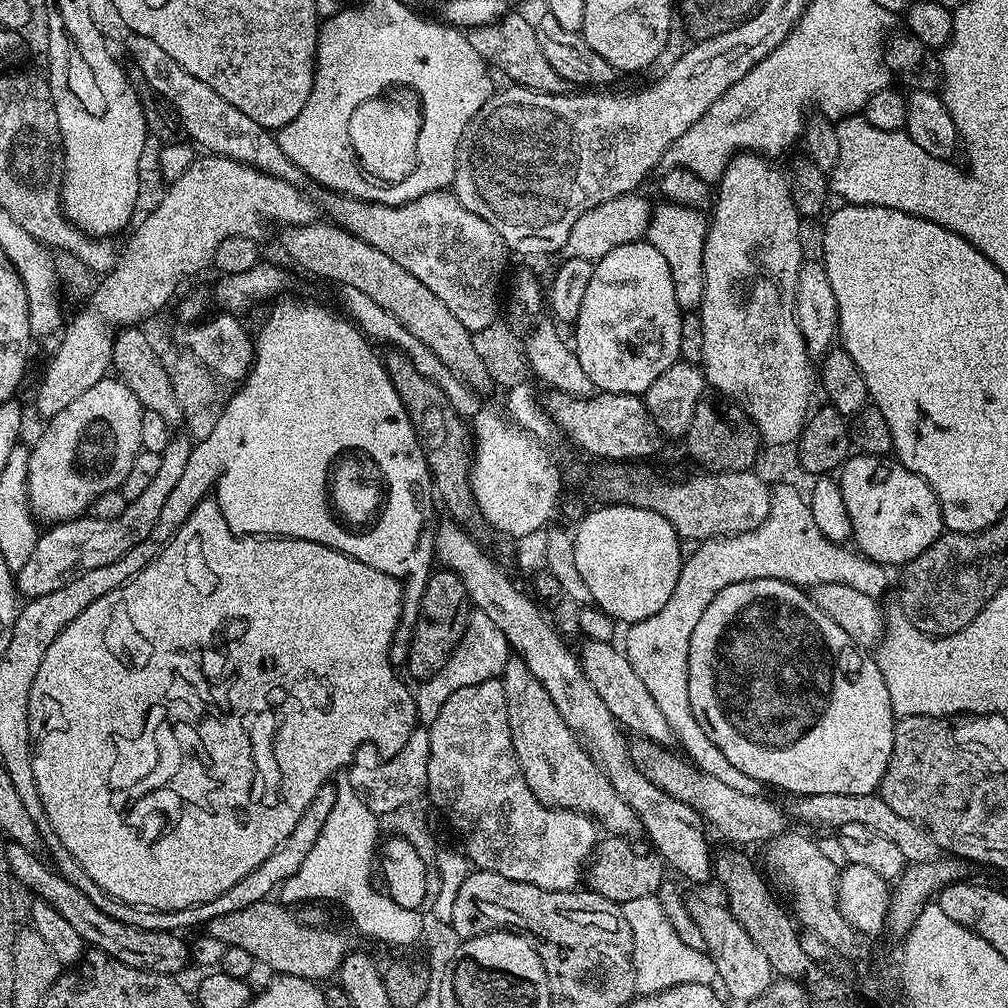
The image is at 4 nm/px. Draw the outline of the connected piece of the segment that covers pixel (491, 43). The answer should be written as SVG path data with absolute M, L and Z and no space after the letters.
M513 10L500 20L489 24L483 24L477 28L467 29L466 35L470 46L474 46L475 52L484 60L484 63L505 72L513 85L521 88L529 88L535 92L545 92L555 96L565 95L569 91L568 81L562 79L558 73L546 62L546 54L542 54L542 46L538 42L536 24L528 21L520 13Z

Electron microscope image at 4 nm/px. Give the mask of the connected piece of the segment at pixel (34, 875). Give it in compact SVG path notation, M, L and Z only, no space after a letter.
M9 843L7 847L6 858L13 881L19 887L21 884L22 887L29 888L35 899L54 906L54 910L58 910L58 914L62 914L62 918L70 922L71 928L78 933L78 938L82 938L89 949L104 952L110 958L121 960L126 966L134 966L134 970L157 972L170 977L180 974L176 972L183 970L184 963L186 965L189 963L190 944L187 939L183 940L183 935L136 928L132 924L110 918L110 914L98 910L98 906L94 906L94 902L90 902L90 898L86 898L82 890L66 882L66 878L60 875L55 867L47 863L44 865L37 853L26 850L26 846L21 844Z

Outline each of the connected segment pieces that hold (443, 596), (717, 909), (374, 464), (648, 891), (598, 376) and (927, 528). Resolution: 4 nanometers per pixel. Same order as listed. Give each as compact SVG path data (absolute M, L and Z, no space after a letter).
M433 571L428 578L428 585L422 598L420 621L412 631L412 645L406 671L413 676L413 681L428 680L434 674L438 674L442 666L446 666L450 654L456 649L456 644L466 630L469 611L470 601L462 578L452 571Z
M692 898L688 900L688 909L694 922L698 922L698 930L702 930L702 938L706 938L706 951L716 967L719 987L729 997L732 995L741 1002L753 1000L764 993L772 985L774 973L770 962L766 962L766 954L762 954L762 950L754 946L754 938L742 930L742 922L738 922L723 903L711 904L708 900Z
M360 444L345 445L343 448L336 448L332 456L328 457L328 463L324 471L324 504L328 512L329 520L336 524L340 531L348 533L349 536L368 536L371 532L380 528L380 522L385 513L390 510L390 498L392 483L388 479L384 468L379 469L380 462L376 460L376 455L368 448L361 447Z
M605 835L586 868L586 884L591 891L597 892L610 902L623 905L634 902L634 898L646 898L659 893L666 882L666 865L655 851L643 852L635 848L631 839L622 836Z
M647 239L614 246L610 254L595 261L590 287L586 290L582 310L578 310L574 325L574 351L593 389L640 396L654 386L658 377L666 374L666 370L670 370L670 366L680 359L681 315L682 309L674 298L674 278L670 274L670 266L666 266L666 258L662 258L662 254L658 254Z
M849 455L838 472L842 498L845 499L846 514L852 527L851 539L856 540L855 547L860 555L885 566L903 566L909 564L922 550L926 550L945 531L944 519L938 506L934 490L918 474L914 474L906 465L888 456Z

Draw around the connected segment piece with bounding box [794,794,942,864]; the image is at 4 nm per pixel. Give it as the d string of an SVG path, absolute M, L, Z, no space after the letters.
M814 794L813 796L795 797L796 816L808 824L817 824L820 830L839 830L842 826L850 826L850 822L858 822L862 826L870 826L870 830L878 830L890 842L896 843L908 864L921 864L937 859L942 849L935 844L914 822L906 822L879 794Z

